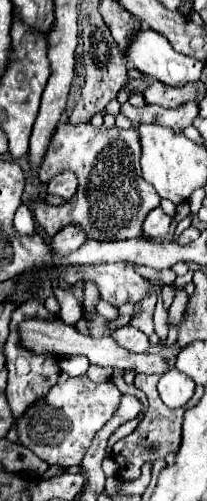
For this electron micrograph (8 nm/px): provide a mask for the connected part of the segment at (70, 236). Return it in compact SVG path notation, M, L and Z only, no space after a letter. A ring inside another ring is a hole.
M67 224L67 226L63 226L63 230L59 230L53 236L51 246L59 256L67 256L67 254L75 252L85 240L87 240L87 236L83 234L83 230L79 230L79 226Z

